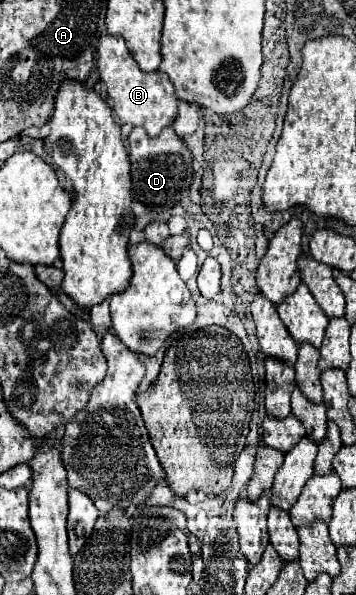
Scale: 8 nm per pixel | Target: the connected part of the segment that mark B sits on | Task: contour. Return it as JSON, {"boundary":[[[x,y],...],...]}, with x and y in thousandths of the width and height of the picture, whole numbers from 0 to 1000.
{"boundary":[[[289,61],[272,74],[272,121],[284,138],[295,141],[306,171],[317,171],[317,185],[340,208],[374,208],[413,218],[413,225],[435,229],[463,212],[480,212],[497,192],[497,165],[486,155],[486,141],[458,121],[402,121],[385,104],[362,91],[351,67],[340,61]]]}

